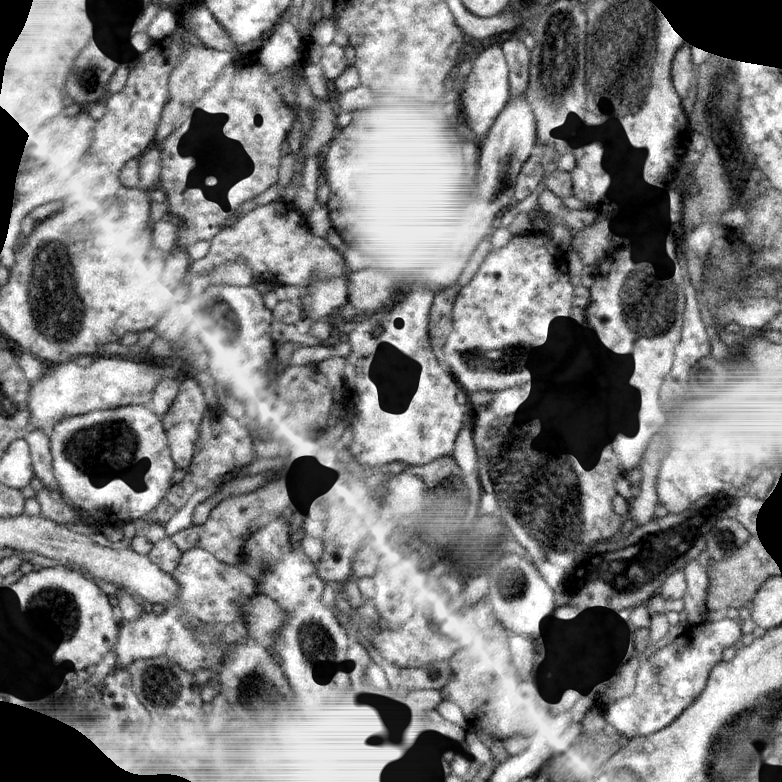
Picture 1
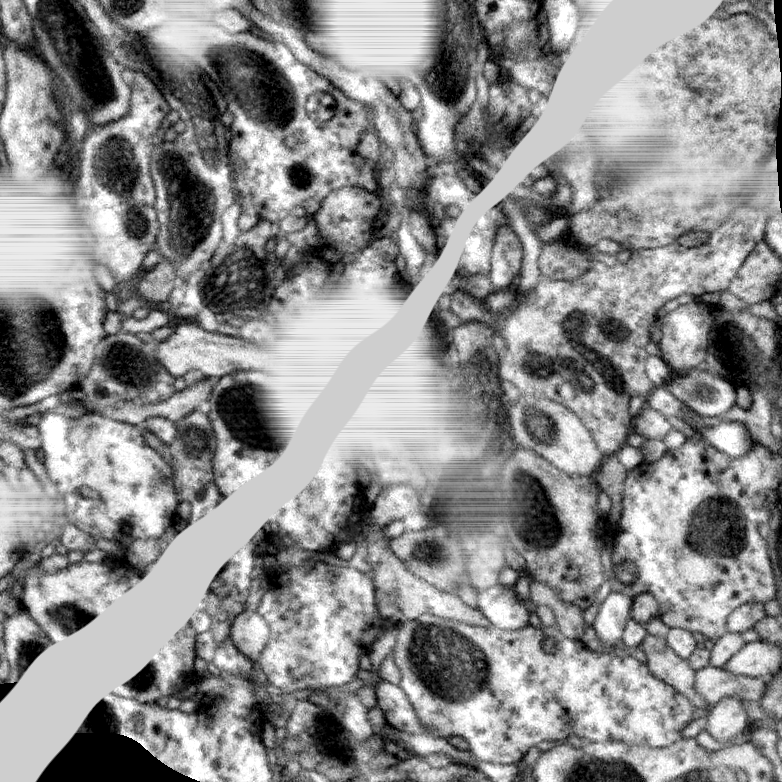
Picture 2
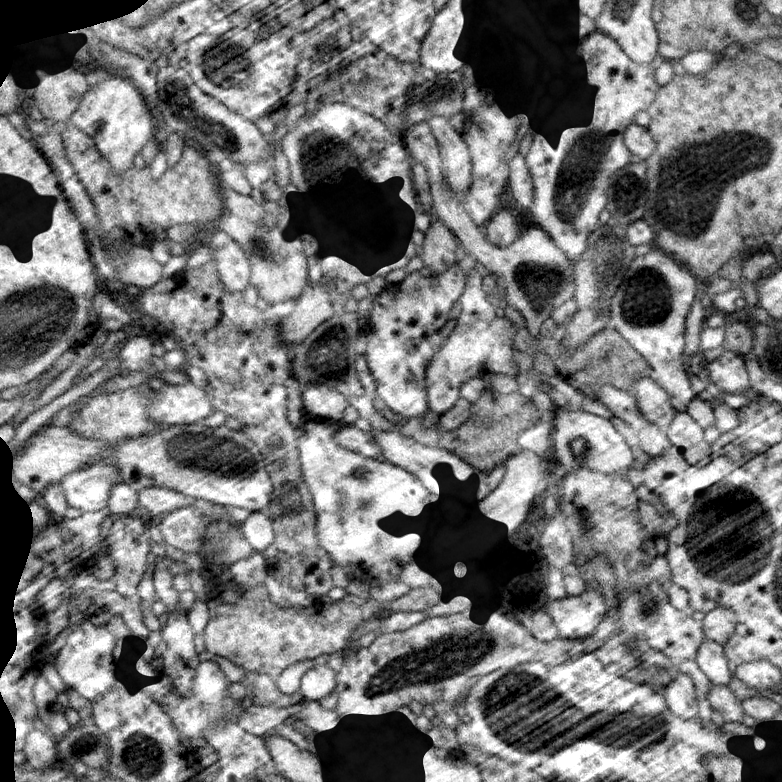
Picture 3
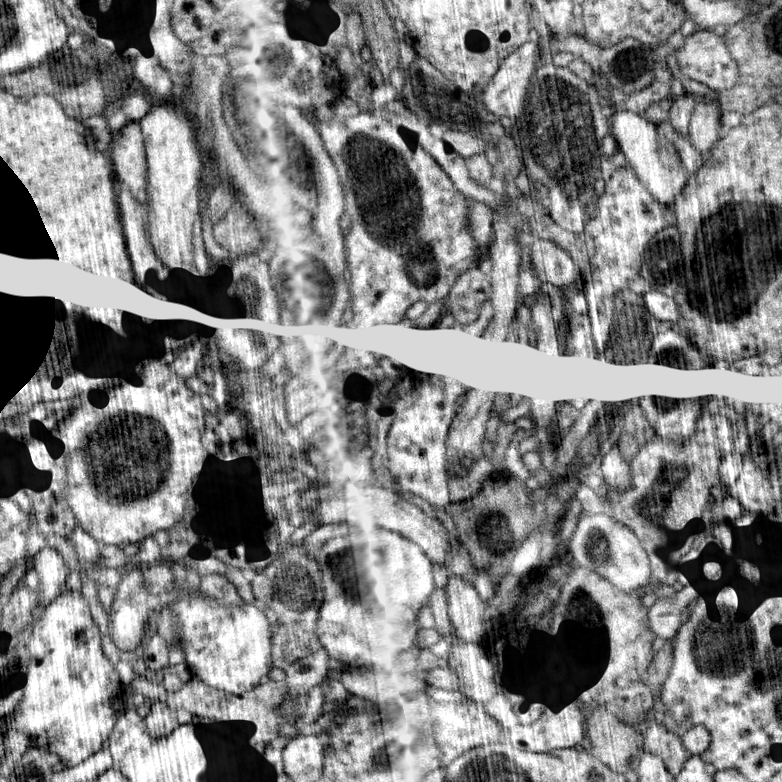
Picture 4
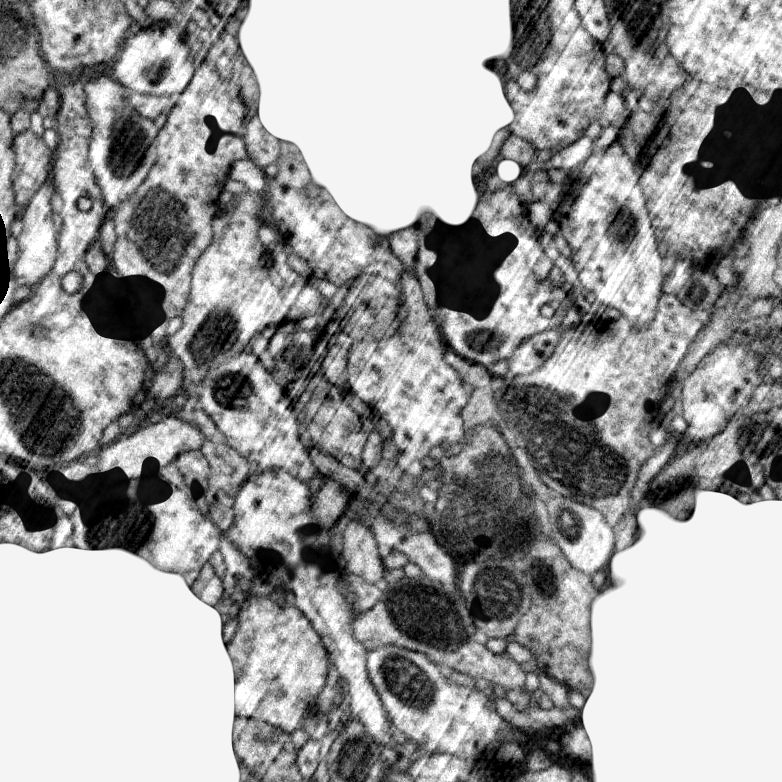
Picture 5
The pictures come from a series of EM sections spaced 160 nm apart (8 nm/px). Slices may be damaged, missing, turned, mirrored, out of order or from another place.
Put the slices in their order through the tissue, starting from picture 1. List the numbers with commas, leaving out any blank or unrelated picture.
1, 5, 2, 4, 3

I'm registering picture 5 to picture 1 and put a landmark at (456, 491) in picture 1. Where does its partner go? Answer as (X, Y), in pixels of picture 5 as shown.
(493, 472)

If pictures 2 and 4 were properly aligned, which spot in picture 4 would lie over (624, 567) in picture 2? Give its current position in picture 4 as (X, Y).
(670, 705)

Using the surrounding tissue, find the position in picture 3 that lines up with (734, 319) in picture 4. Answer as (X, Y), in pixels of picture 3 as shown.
(692, 241)

